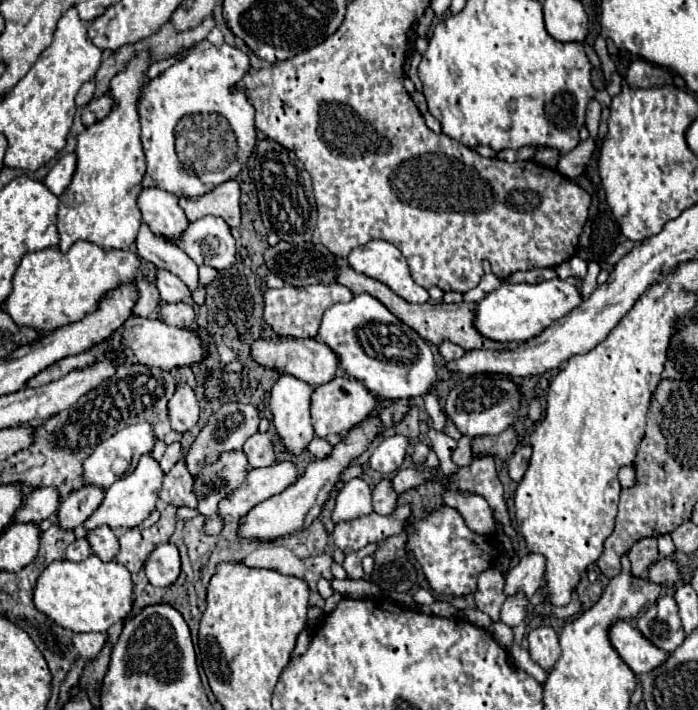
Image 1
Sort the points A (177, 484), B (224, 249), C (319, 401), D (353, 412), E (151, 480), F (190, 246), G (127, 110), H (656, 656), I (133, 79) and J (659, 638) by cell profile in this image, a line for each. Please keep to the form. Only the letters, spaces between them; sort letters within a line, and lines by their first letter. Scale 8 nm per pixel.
A
B F
C D
E
G I
H
J

